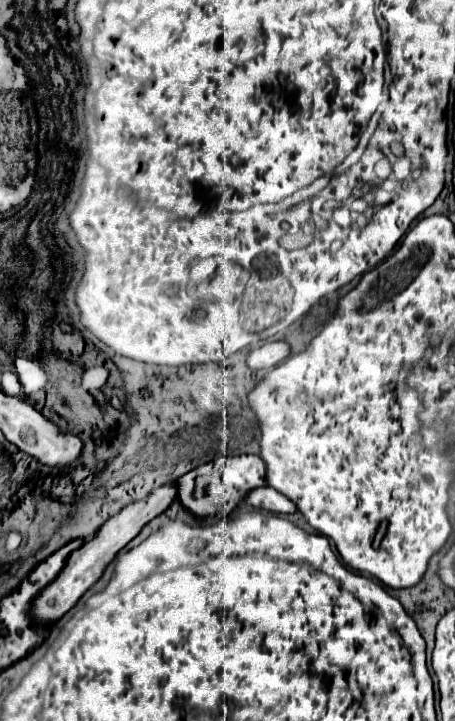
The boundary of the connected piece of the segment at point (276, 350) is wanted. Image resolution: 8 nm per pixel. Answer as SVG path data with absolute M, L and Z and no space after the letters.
M284 340L266 342L264 346L252 350L246 358L246 364L250 370L270 370L282 360L286 360L290 354L290 346Z

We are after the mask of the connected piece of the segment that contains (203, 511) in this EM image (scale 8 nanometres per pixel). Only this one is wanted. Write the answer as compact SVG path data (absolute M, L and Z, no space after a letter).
M242 454L242 456L220 456L216 458L212 464L208 464L208 472L212 476L212 482L210 486L206 488L206 498L204 500L196 500L194 498L194 492L192 492L192 478L194 478L194 472L188 474L188 480L186 476L180 480L180 492L178 492L178 498L180 502L196 516L222 516L222 514L228 514L236 508L236 504L250 492L250 488L256 488L256 486L264 486L264 462L260 460L260 456L252 456L252 454Z

